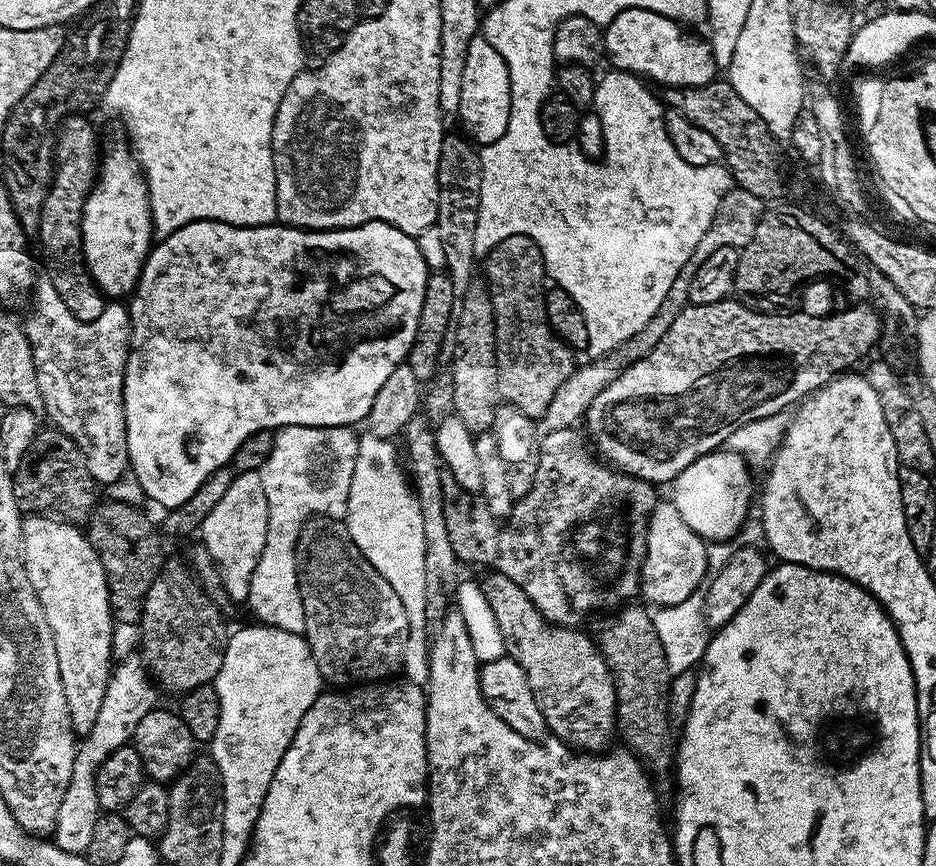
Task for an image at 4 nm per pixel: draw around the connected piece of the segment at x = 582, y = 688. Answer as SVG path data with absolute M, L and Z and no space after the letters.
M489 571L485 576L488 577L484 581L480 580L478 585L489 603L490 610L493 611L497 622L496 629L503 641L503 651L525 671L534 699L538 702L542 718L545 719L547 731L573 750L589 754L603 753L613 743L612 736L614 740L614 733L618 728L616 683L595 639L580 632L584 630L549 624L544 615L536 609L534 602L526 598L526 592L516 582L510 582L510 578L506 578L502 573Z

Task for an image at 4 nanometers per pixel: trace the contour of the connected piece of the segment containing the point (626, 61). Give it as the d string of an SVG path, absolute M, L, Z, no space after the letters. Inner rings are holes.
M631 8L622 10L622 14L618 14L618 18L614 18L603 29L604 50L607 59L612 59L613 66L624 71L621 73L643 78L653 85L703 88L718 76L714 54L707 39L699 40L688 32L691 31L685 30L670 18L654 14L654 10Z

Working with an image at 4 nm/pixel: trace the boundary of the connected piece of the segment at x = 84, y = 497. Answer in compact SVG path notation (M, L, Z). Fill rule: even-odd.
M55 426L47 427L37 431L31 450L14 469L14 498L21 513L51 516L63 524L87 525L98 503L96 480L90 474L90 466L86 466L86 458L72 439Z

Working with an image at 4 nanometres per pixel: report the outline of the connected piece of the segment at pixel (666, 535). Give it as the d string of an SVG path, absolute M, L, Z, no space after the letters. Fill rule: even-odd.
M671 502L657 503L652 517L648 519L644 561L640 567L639 595L645 596L649 600L647 603L654 604L652 606L657 609L672 607L697 593L709 572L705 541L694 530L690 530L686 522L682 522L682 514L678 514L678 510Z

